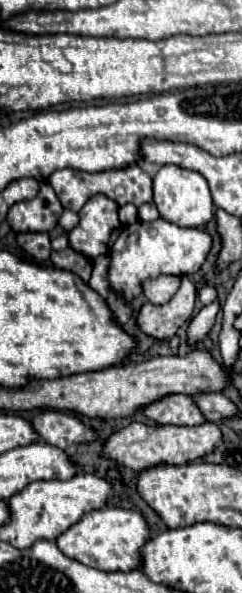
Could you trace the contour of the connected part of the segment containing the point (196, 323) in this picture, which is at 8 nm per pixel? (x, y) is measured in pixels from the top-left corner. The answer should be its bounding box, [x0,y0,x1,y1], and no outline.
[187,299,221,343]

